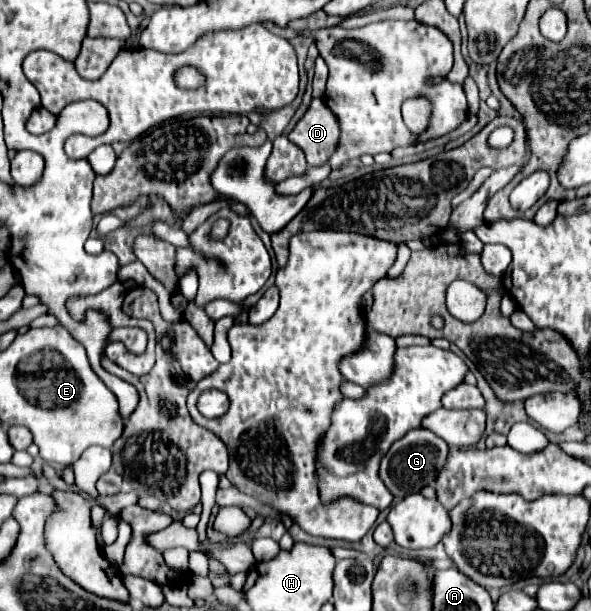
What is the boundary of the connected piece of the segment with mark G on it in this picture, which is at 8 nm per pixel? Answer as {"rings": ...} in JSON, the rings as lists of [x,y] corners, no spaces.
{"rings":[[[423,428],[409,430],[383,456],[381,466],[379,466],[379,478],[383,480],[383,484],[389,488],[389,492],[395,498],[405,498],[435,480],[437,472],[443,468],[447,460],[447,448],[449,446],[429,430],[423,430]]]}

